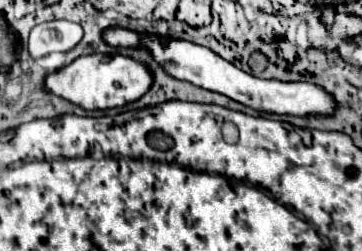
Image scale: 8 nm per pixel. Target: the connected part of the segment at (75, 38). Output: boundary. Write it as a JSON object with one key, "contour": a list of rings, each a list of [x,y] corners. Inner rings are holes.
{"contour":[[[52,20],[34,26],[30,32],[28,52],[32,58],[46,56],[50,52],[68,52],[82,40],[80,24],[68,20]]]}

